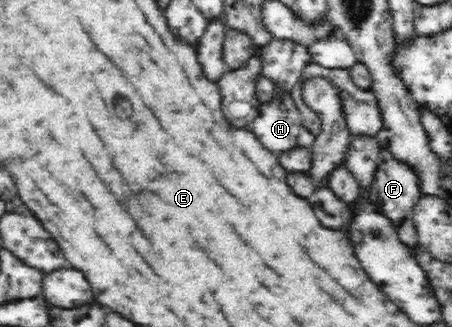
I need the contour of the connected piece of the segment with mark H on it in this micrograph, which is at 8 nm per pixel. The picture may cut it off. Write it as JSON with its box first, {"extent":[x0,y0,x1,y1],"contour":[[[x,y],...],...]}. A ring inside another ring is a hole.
{"extent":[252,93,315,152],"contour":[[[288,93],[260,105],[259,110],[260,116],[252,120],[252,130],[268,150],[286,152],[312,146],[315,133],[304,126],[296,103]]]}

